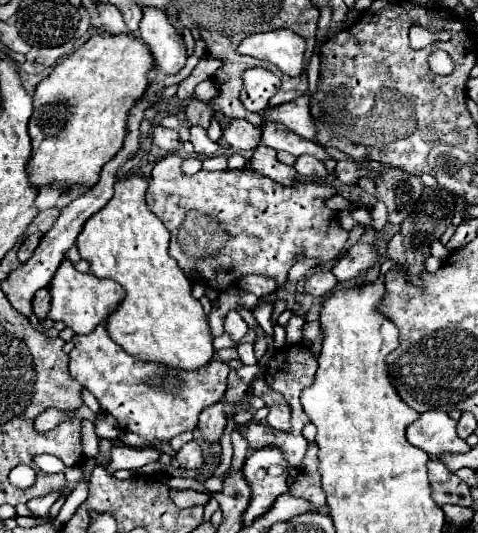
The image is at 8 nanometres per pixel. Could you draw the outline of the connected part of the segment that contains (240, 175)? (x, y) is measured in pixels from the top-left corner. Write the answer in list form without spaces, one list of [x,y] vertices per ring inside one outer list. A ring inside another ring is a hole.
[[[168,154],[154,166],[146,202],[164,224],[180,224],[176,232],[170,232],[172,234],[170,256],[188,276],[198,274],[206,286],[210,286],[212,282],[212,290],[224,292],[228,288],[236,288],[240,278],[248,274],[262,274],[266,278],[272,278],[276,280],[278,288],[282,288],[288,270],[296,262],[314,258],[322,266],[332,262],[346,246],[348,230],[340,226],[336,218],[338,212],[326,206],[326,200],[338,194],[338,190],[332,184],[316,180],[300,180],[294,182],[292,186],[282,186],[268,176],[256,174],[250,168],[222,170],[222,172],[200,170],[194,176],[186,176],[180,166],[182,158],[174,154]]]

